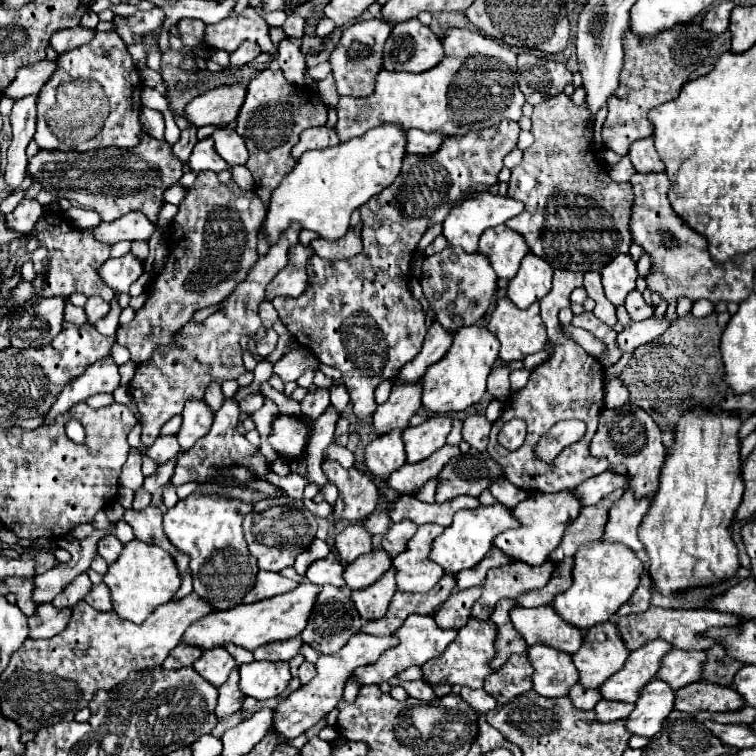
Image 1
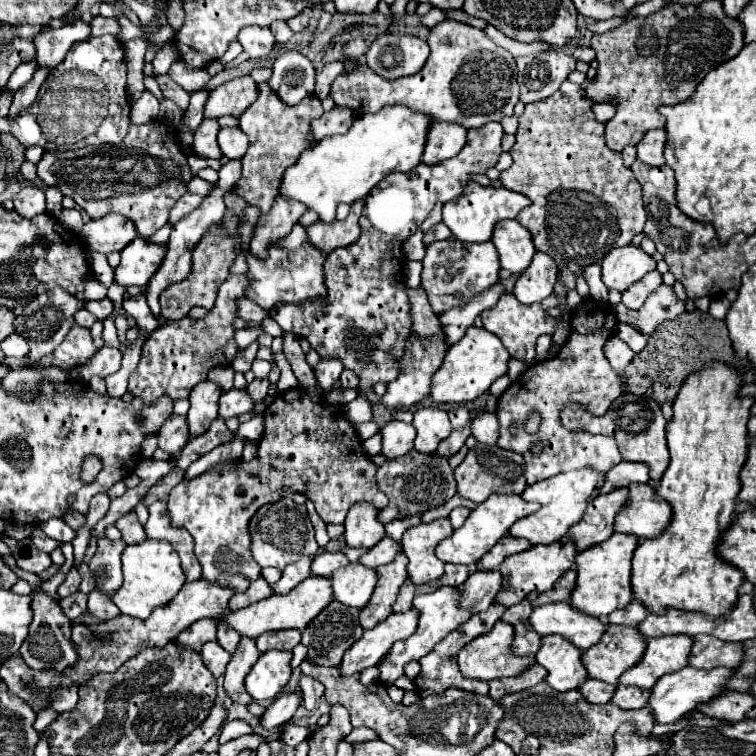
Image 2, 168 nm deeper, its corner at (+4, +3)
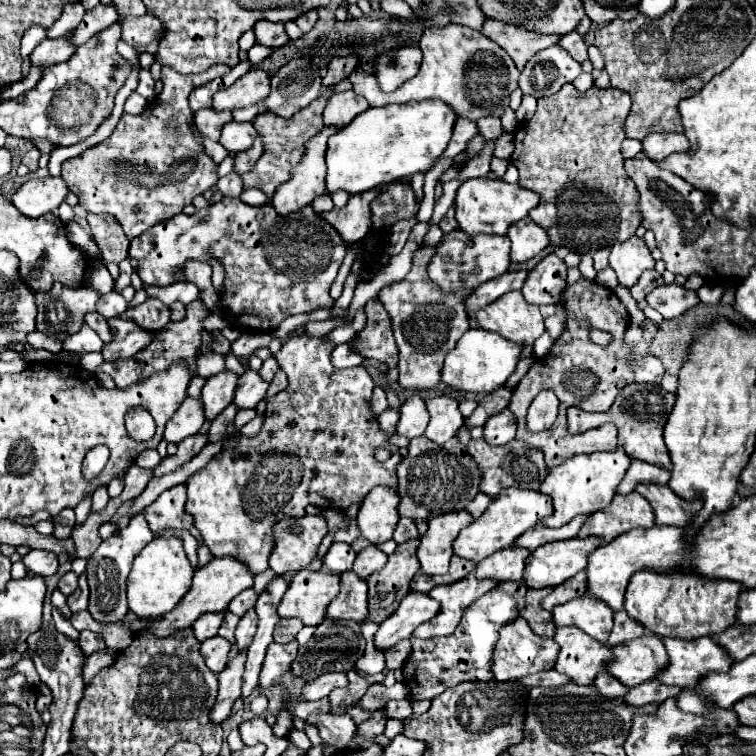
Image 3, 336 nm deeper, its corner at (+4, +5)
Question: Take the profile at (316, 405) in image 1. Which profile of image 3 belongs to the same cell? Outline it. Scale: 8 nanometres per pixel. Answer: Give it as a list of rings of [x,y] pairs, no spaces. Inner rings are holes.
[[[339,344],[331,352],[331,362],[335,368],[353,368],[353,366],[359,366],[363,358],[349,344]]]

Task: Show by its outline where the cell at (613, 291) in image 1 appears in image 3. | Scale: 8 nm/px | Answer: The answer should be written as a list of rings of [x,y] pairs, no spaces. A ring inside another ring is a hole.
[[[631,236],[631,240],[623,244],[615,244],[609,254],[609,266],[615,270],[621,286],[631,288],[643,270],[651,270],[655,260],[643,238]]]

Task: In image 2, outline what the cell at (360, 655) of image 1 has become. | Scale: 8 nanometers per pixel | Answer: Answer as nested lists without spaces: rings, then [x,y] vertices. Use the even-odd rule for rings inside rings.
[[[411,608],[407,612],[393,612],[375,628],[365,630],[363,636],[345,652],[343,664],[339,666],[341,674],[359,674],[369,666],[377,666],[397,640],[405,640],[415,632],[417,620],[419,612]]]

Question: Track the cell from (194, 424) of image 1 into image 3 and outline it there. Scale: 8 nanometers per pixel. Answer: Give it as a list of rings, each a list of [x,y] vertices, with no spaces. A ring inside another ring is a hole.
[[[223,370],[221,374],[209,376],[205,380],[205,386],[201,390],[205,420],[215,420],[219,416],[219,412],[231,404],[235,386],[237,386],[237,374],[233,374],[229,370]]]

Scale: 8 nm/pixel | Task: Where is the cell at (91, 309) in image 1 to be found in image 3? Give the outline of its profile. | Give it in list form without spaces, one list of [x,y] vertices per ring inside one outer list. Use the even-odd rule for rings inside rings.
[[[107,292],[101,294],[97,300],[97,312],[105,318],[113,318],[119,316],[119,312],[123,312],[123,308],[127,308],[125,298],[119,292]]]

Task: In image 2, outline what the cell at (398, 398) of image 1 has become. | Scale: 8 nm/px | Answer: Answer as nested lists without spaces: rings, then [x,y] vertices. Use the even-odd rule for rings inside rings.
[[[407,286],[407,294],[409,294],[409,302],[411,302],[413,326],[411,326],[409,340],[405,344],[405,354],[399,362],[399,376],[393,382],[389,382],[387,392],[381,398],[387,408],[409,408],[409,406],[417,404],[419,400],[423,400],[425,396],[429,396],[431,378],[439,370],[439,366],[445,358],[445,352],[449,348],[449,346],[443,346],[443,326],[439,326],[439,316],[431,310],[425,290],[421,286],[419,288]]]

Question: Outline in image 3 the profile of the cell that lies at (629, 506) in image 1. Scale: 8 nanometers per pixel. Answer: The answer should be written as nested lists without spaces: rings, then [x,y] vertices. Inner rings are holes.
[[[639,484],[635,488],[635,492],[645,496],[649,500],[649,504],[653,506],[657,526],[685,528],[687,520],[691,516],[695,516],[695,512],[699,510],[699,502],[691,502],[691,504],[683,502],[683,498],[679,498],[675,492],[671,492],[669,486]]]

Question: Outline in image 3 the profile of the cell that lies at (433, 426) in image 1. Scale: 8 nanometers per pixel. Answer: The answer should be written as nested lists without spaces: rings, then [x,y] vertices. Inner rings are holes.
[[[437,396],[427,400],[427,412],[429,412],[429,424],[425,430],[425,436],[435,444],[445,444],[459,426],[463,424],[463,416],[457,408],[457,400],[449,396]]]

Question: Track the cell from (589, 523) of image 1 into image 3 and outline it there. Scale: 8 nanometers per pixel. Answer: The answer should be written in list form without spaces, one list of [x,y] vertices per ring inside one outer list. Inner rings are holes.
[[[631,492],[627,496],[615,494],[613,502],[599,512],[593,512],[587,516],[579,530],[579,538],[597,536],[605,544],[617,538],[623,532],[629,532],[631,528],[651,528],[653,526],[653,508],[651,504],[639,496],[637,492]]]

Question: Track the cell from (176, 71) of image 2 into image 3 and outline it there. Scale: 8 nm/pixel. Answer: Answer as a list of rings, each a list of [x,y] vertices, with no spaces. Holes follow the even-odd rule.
[[[216,64],[201,74],[179,74],[163,66],[161,80],[163,92],[139,116],[123,114],[111,138],[85,150],[81,156],[63,162],[61,178],[69,190],[77,194],[87,212],[109,212],[123,226],[129,240],[143,234],[155,224],[179,214],[197,194],[205,194],[219,178],[217,164],[203,152],[203,146],[193,138],[189,124],[193,114],[189,108],[189,94],[193,88],[222,76],[230,71],[224,64]],[[117,152],[129,158],[113,158]],[[177,162],[177,178],[175,178]]]

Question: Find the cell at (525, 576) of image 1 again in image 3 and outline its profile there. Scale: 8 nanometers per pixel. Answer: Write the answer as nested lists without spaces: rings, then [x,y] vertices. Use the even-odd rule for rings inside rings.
[[[595,538],[547,542],[529,554],[523,578],[529,588],[559,586],[587,566],[587,554],[597,546]]]

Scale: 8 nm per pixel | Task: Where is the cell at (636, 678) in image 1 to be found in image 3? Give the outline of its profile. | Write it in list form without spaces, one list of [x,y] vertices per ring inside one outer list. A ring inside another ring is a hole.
[[[663,636],[661,642],[669,654],[669,664],[655,676],[655,680],[667,686],[685,688],[695,684],[707,672],[727,672],[733,664],[709,636],[695,640]]]

